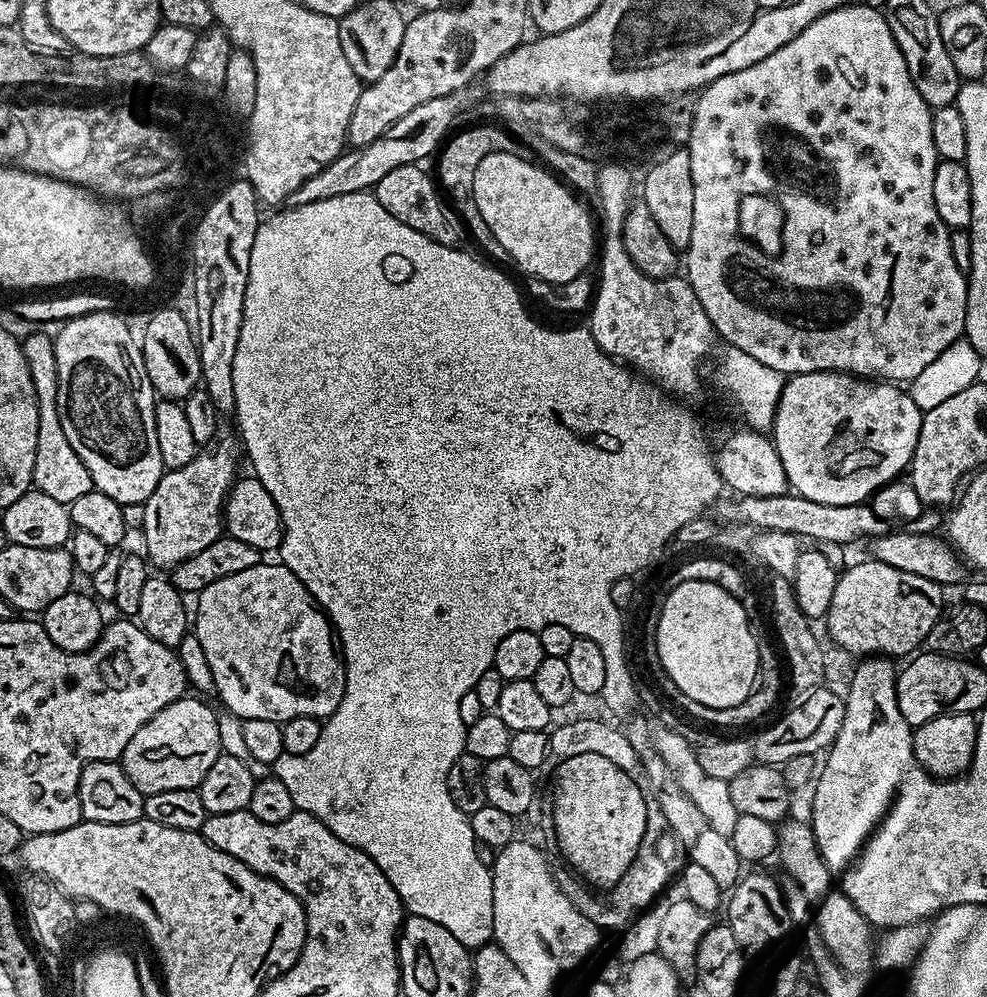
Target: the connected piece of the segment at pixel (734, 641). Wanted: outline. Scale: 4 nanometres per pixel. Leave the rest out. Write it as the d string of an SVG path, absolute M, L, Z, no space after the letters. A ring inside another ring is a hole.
M682 582L678 587L663 597L664 606L659 609L660 620L657 622L656 642L657 652L660 655L661 666L665 670L677 689L684 696L694 698L694 702L701 708L736 708L739 704L745 703L749 699L750 694L753 695L754 689L757 687L758 673L760 671L760 659L758 658L758 646L756 645L757 633L752 632L752 628L748 625L749 609L745 605L738 603L733 596L726 590L722 590L722 586L718 586L714 582Z

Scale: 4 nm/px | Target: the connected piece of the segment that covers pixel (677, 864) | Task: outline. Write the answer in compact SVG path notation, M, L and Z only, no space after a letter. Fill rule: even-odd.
M656 794L645 795L644 801L646 802L646 834L642 834L642 842L639 844L634 862L610 890L611 907L622 914L634 911L637 913L647 909L650 906L648 904L657 898L666 884L670 883L673 878L675 881L675 878L684 869L688 858L678 834L670 826L669 819L662 810L658 796Z

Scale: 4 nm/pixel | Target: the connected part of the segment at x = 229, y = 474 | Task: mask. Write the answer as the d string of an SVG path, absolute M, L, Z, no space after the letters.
M223 438L217 439L207 450L197 451L195 458L186 462L186 466L165 471L158 486L154 486L154 494L150 494L150 498L143 503L145 524L142 529L142 552L153 569L171 570L177 564L186 562L186 558L202 554L210 542L221 536L224 500L237 476L236 452L231 442Z

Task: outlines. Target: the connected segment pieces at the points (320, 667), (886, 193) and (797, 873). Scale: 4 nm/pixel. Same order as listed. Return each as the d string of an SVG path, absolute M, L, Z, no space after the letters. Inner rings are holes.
M261 562L250 566L250 570L238 570L238 574L230 574L226 578L218 578L218 582L206 586L195 597L194 634L198 638L198 642L202 642L202 651L204 651L207 660L210 662L210 671L214 674L214 682L216 683L215 695L217 697L220 696L221 702L224 703L223 707L240 720L266 718L267 720L283 722L290 718L302 718L303 716L330 717L334 714L334 710L338 710L338 706L344 697L344 687L346 686L342 652L338 647L332 622L328 619L324 609L317 604L315 598L308 593L306 586L302 586L302 582L298 577L283 562L275 563L267 564L267 562Z
M854 2L845 8L839 8L833 12L822 14L802 34L795 36L786 46L774 50L762 62L754 62L754 66L746 66L746 70L738 70L718 78L713 84L709 84L696 97L696 113L693 118L693 128L690 130L689 142L686 145L690 154L690 174L694 182L694 231L690 234L690 242L686 249L686 268L688 273L686 279L692 285L694 294L698 294L698 302L702 302L702 310L710 318L712 327L716 329L716 335L725 345L742 350L750 354L750 358L758 358L762 366L770 366L774 370L785 374L795 374L797 372L847 372L853 376L861 378L875 378L880 382L911 382L942 350L946 350L956 340L964 336L964 323L966 322L966 306L968 305L968 282L966 274L958 270L954 262L952 253L952 237L950 229L944 225L942 218L938 218L938 210L934 207L934 170L938 163L938 157L934 150L934 137L930 134L930 122L932 121L933 109L928 107L928 103L914 90L914 82L910 78L910 70L906 66L906 58L902 58L902 50L898 50L898 42L894 42L894 34L890 34L890 26L886 22L883 11L879 7L871 8L868 4ZM736 198L762 198L774 204L774 208L780 214L780 244L776 252L764 250L752 236L748 236L742 228L742 210L736 210Z
M788 818L778 828L778 860L784 863L786 876L802 888L806 898L811 902L819 902L814 908L814 926L821 931L822 939L837 959L838 966L857 978L864 978L871 968L877 967L876 950L878 936L874 926L850 902L844 892L833 890L834 873L826 866L822 854L816 849L816 838L812 833L811 823Z

